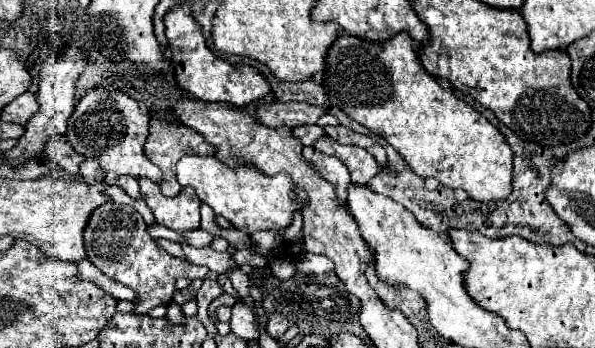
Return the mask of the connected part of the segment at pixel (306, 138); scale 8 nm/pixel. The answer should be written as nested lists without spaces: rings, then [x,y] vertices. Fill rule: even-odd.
[[[307,125],[307,127],[293,127],[291,129],[293,133],[291,135],[295,135],[303,145],[313,145],[321,135],[323,135],[323,129],[319,127],[319,125]]]

